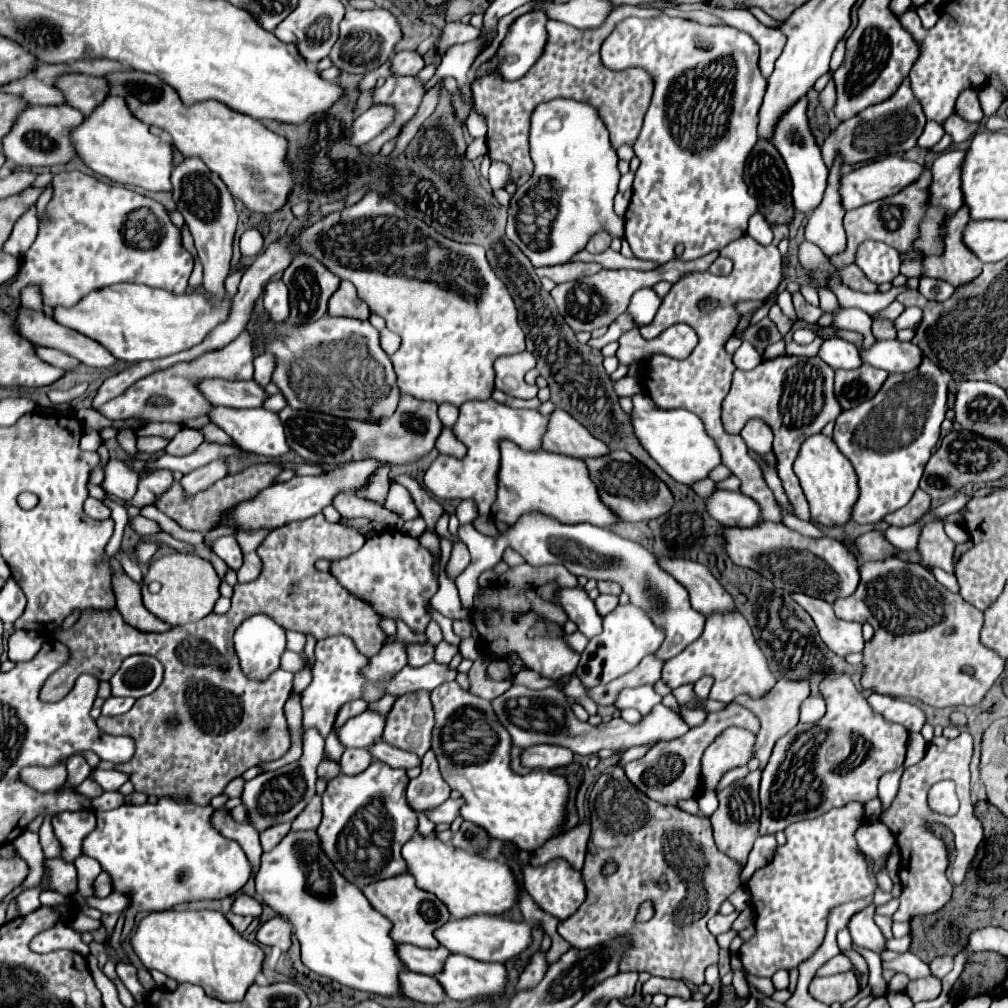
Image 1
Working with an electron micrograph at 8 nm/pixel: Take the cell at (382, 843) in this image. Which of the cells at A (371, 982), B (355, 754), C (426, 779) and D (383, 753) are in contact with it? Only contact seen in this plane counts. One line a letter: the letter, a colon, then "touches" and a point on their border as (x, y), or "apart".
A: touches (332, 863)
B: touches (357, 773)
C: touches (407, 799)
D: touches (389, 765)

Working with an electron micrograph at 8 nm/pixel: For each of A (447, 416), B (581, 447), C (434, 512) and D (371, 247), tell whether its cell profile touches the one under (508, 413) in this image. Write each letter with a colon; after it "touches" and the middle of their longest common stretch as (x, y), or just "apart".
A: touches (457, 417)
B: touches (545, 432)
C: touches (431, 493)
D: touches (474, 399)

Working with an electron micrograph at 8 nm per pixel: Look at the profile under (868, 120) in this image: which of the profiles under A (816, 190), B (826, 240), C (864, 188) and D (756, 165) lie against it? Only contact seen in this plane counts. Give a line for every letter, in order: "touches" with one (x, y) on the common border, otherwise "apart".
A: touches (822, 157)
B: touches (841, 158)
C: touches (879, 158)
D: apart

